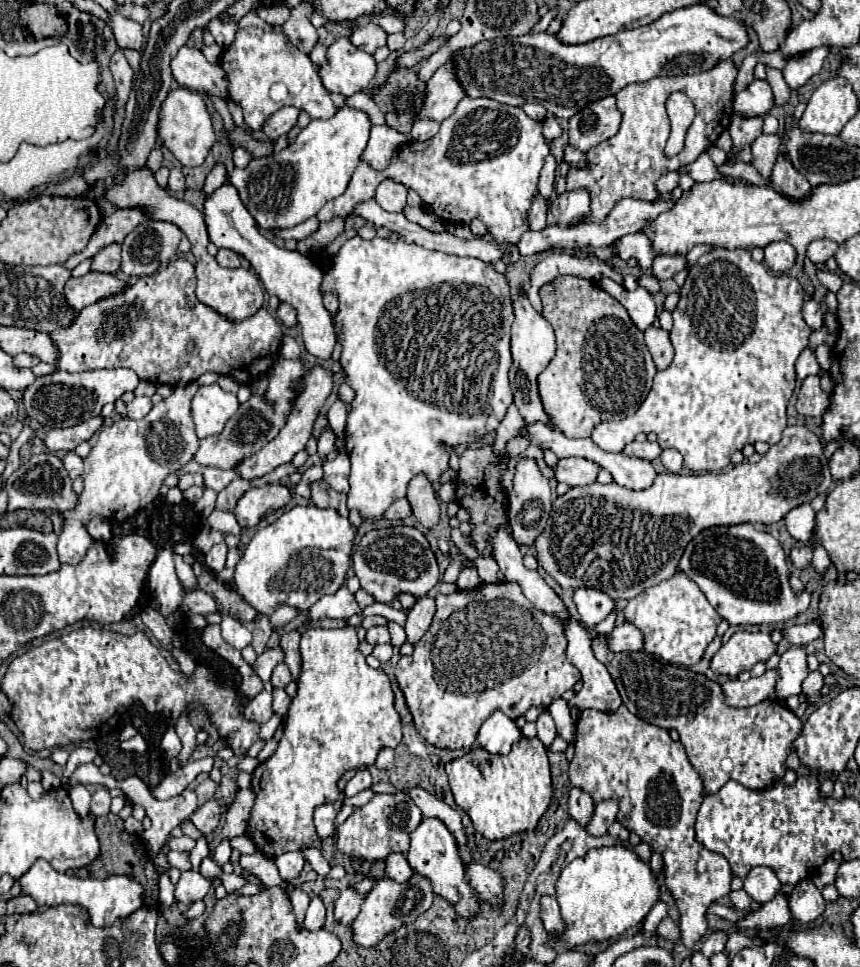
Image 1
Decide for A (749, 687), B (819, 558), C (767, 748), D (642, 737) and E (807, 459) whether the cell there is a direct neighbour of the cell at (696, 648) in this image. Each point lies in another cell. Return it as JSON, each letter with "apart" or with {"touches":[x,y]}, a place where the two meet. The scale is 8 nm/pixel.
{"A":"apart","B":"apart","C":{"touches":[665,662]},"D":"apart","E":{"touches":[654,584]}}

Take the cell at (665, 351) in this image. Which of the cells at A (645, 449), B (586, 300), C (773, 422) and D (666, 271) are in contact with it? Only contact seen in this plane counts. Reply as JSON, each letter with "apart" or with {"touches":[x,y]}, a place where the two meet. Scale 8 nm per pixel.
{"A":"apart","B":{"touches":[649,352]},"C":{"touches":[673,353]},"D":"apart"}

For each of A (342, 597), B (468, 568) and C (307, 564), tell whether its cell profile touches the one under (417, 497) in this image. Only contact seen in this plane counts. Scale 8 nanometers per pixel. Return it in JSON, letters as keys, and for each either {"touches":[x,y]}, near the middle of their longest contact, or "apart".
{"A":"apart","B":"apart","C":"apart"}

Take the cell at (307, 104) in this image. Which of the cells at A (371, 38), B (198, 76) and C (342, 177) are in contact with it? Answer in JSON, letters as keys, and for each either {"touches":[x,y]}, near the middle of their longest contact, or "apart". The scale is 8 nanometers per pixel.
{"A":"apart","B":{"touches":[226,79]},"C":{"touches":[326,118]}}

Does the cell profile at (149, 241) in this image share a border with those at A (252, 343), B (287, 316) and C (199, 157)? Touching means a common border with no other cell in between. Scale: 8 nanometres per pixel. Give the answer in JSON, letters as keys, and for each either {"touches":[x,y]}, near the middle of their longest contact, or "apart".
{"A":{"touches":[157,269]},"B":"apart","C":"apart"}

